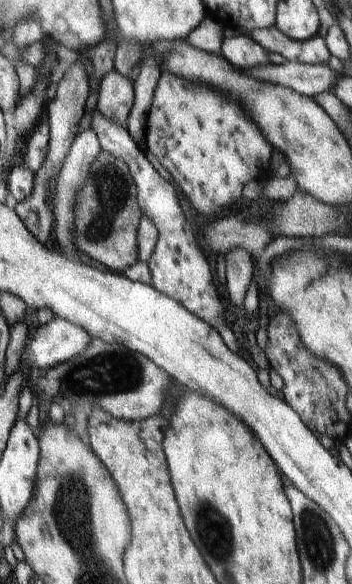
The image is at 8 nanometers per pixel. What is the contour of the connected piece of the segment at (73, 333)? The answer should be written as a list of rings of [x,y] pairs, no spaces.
[[[55,316],[49,323],[37,327],[37,331],[31,336],[31,343],[23,350],[21,364],[27,369],[35,367],[35,365],[50,369],[82,354],[92,339],[93,337],[86,329],[71,323],[65,318]]]

